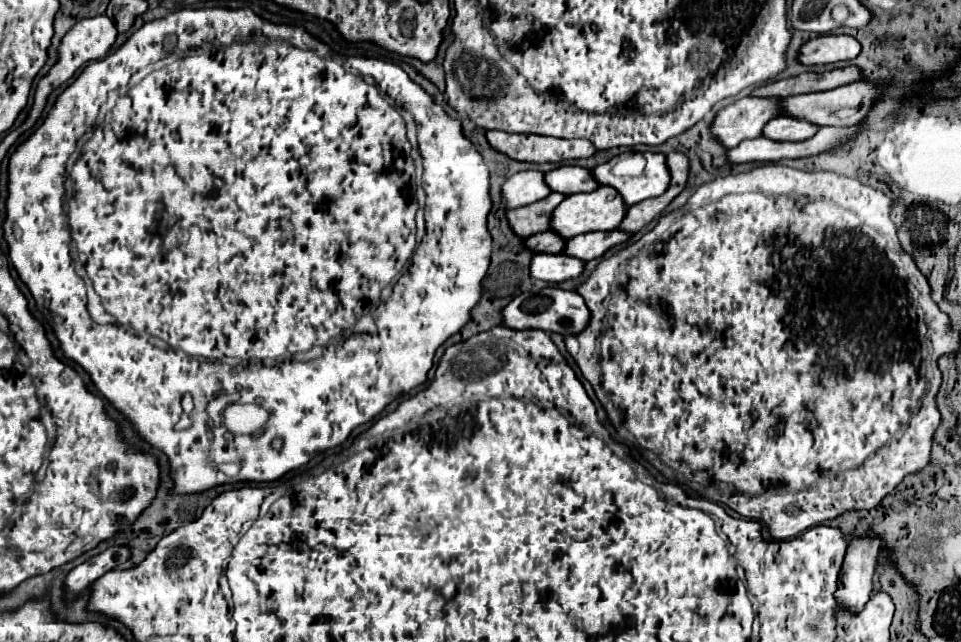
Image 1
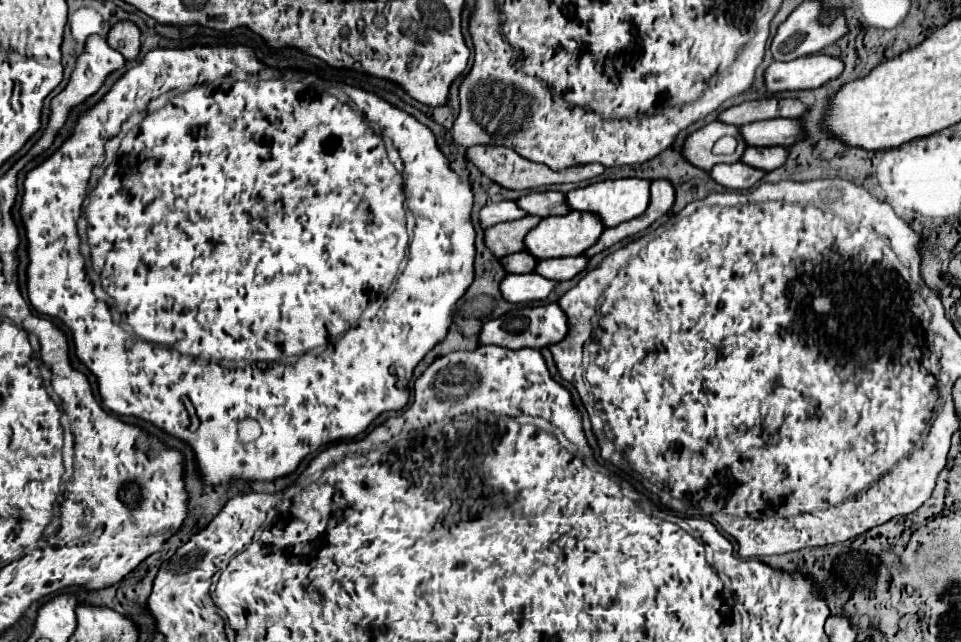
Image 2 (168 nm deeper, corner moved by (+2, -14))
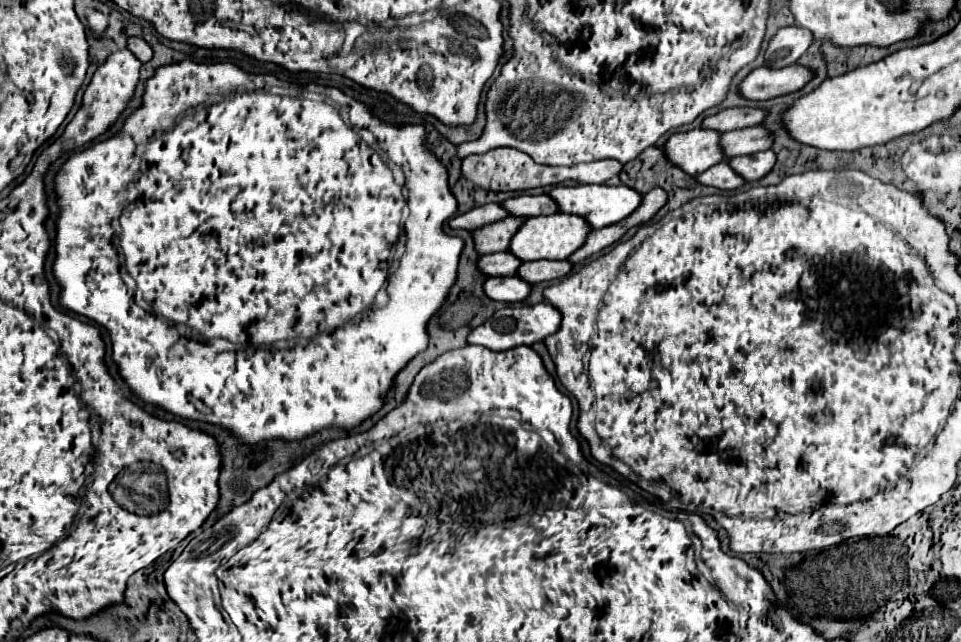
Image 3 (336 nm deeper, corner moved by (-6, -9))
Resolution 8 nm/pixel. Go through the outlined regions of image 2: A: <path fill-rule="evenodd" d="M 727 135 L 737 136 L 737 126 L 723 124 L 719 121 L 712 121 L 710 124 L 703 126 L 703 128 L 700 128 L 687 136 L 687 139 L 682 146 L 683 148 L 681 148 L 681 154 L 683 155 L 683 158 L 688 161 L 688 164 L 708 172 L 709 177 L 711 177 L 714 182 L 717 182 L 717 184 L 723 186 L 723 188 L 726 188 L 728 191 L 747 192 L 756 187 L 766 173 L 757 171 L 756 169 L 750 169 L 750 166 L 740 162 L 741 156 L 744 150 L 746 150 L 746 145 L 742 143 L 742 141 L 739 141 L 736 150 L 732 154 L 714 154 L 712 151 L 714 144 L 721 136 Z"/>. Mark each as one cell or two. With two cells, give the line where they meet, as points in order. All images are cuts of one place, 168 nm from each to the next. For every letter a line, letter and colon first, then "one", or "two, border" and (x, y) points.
A: two, border (739, 162), (718, 163), (708, 172)

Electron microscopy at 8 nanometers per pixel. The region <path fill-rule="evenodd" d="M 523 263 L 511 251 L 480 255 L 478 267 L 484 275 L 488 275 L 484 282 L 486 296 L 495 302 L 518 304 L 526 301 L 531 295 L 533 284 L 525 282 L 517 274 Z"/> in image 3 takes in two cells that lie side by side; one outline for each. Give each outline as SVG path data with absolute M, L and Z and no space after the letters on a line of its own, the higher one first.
M511 251L480 255L478 267L488 277L512 276L517 274L519 266L523 263Z
M518 274L512 276L494 276L486 278L484 290L495 302L518 304L526 301L531 295L533 284L525 282Z

